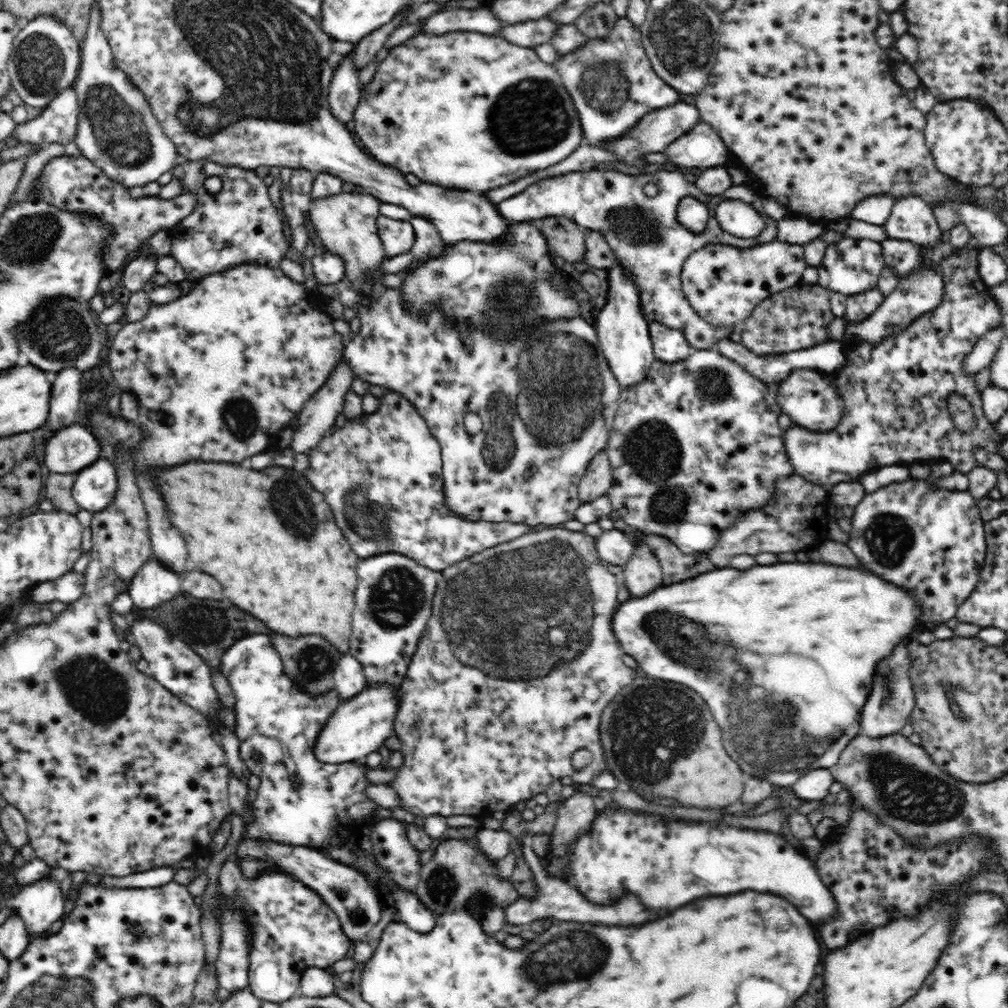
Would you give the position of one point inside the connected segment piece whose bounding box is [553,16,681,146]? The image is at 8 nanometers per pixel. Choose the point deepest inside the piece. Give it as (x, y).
(612, 83)

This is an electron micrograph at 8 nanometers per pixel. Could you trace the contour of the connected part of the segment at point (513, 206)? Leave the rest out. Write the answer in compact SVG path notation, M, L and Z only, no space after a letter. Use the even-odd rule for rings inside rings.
M608 169L573 171L564 176L540 180L528 186L524 192L498 202L496 209L511 223L533 221L549 216L565 216L576 222L582 230L601 232L620 267L626 268L632 275L638 287L642 313L648 322L655 321L672 330L679 330L692 349L710 349L718 340L729 338L734 328L729 326L718 328L698 317L681 288L683 265L688 256L708 244L726 244L744 249L775 241L778 221L766 214L762 205L763 195L747 183L733 184L722 194L706 196L695 183L686 181L684 174L680 172L682 169L678 169L678 172L661 170L638 176ZM646 184L656 184L658 189L656 196L650 197L644 193ZM686 196L700 200L708 209L709 219L706 228L700 233L690 231L688 227L680 224L676 217L678 202ZM732 199L744 201L760 213L765 227L758 236L738 238L722 229L716 218L716 208L722 201Z

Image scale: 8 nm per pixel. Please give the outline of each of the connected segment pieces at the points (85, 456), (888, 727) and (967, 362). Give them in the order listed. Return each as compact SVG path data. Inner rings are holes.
M86 426L64 427L46 443L44 464L52 473L77 473L100 459L102 446Z
M900 644L894 654L878 664L876 668L876 678L872 692L868 695L868 700L864 704L864 710L861 710L860 725L862 734L870 738L883 738L888 734L899 734L911 715L914 708L914 692L912 692L913 683L911 682L912 668L910 666L910 656L906 650L906 644Z
M1000 326L1000 328L990 330L976 341L973 351L963 360L963 370L967 374L978 374L980 370L988 368L1000 343L1004 340L1003 332L1003 326Z

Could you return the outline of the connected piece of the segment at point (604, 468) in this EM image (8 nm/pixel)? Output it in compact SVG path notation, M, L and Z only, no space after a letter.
M602 450L592 458L587 471L580 479L578 487L580 502L591 502L598 496L606 495L612 483L613 476L609 458L605 450Z

